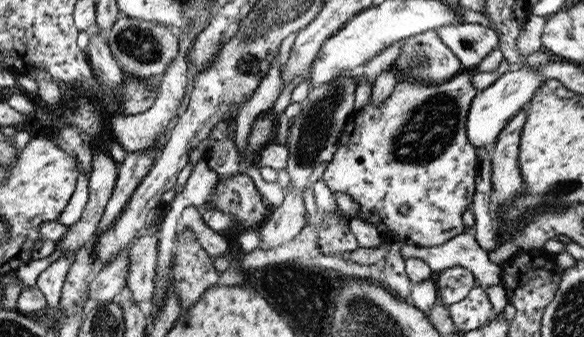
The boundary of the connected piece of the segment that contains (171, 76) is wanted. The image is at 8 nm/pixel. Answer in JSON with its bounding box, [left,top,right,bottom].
[107,29,197,152]

